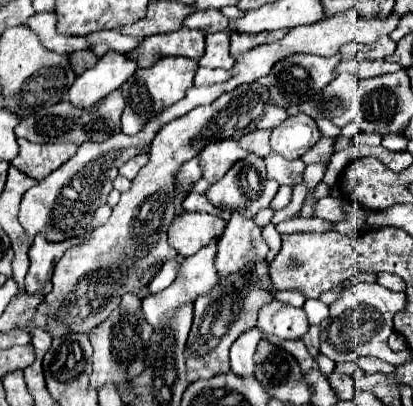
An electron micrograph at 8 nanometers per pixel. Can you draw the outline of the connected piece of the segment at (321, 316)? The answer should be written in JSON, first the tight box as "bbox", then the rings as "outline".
{"bbox":[303,300,329,324],"outline":[[[307,300],[303,310],[305,310],[311,324],[321,324],[325,318],[329,317],[329,307],[321,300]]]}

